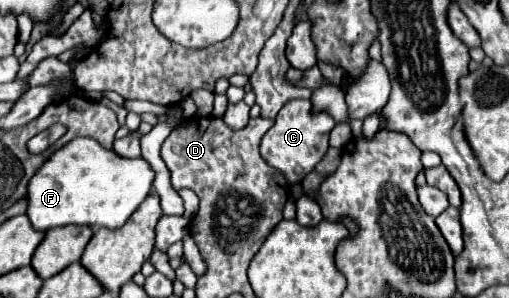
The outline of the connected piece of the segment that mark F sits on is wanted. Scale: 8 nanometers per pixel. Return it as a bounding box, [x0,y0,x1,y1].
[27,137,153,231]

